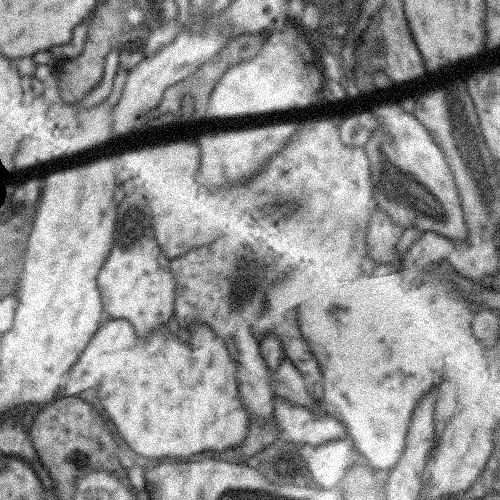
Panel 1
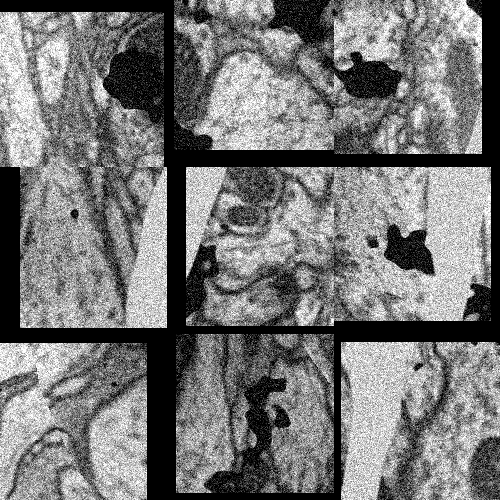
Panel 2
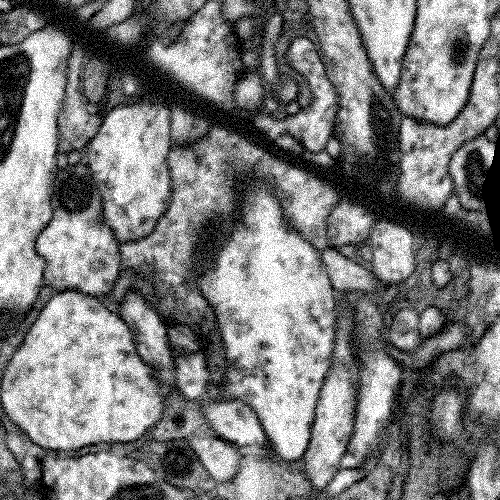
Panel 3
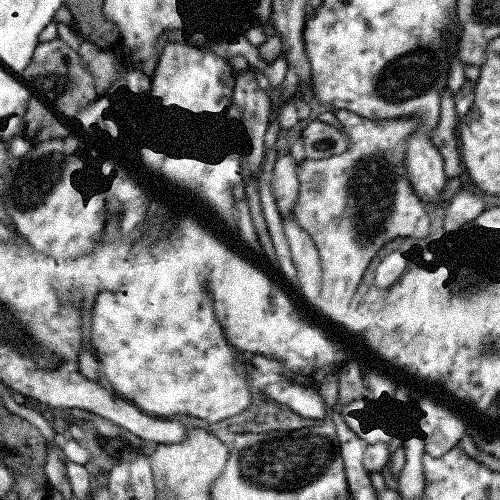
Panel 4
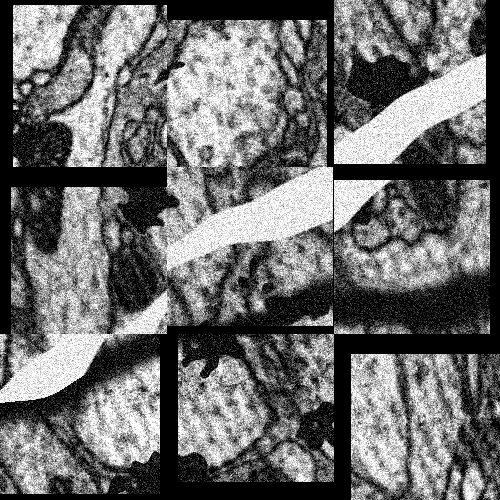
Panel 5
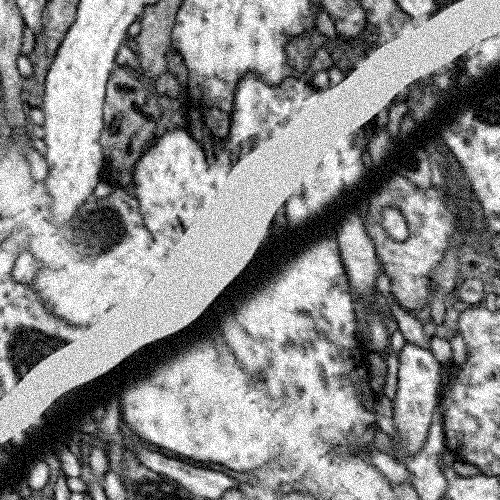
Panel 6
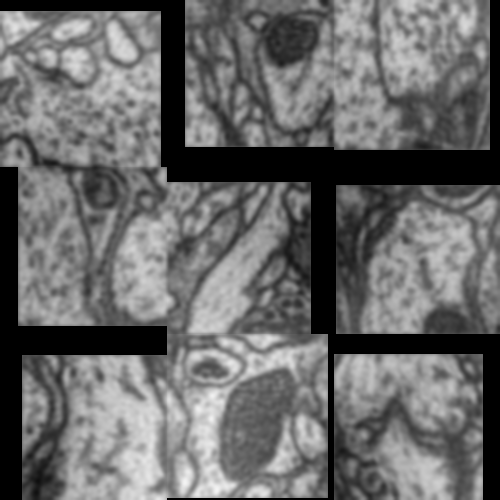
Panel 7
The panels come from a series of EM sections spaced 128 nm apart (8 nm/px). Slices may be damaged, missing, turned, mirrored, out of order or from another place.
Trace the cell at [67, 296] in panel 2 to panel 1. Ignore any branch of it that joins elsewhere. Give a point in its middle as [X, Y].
[363, 314]

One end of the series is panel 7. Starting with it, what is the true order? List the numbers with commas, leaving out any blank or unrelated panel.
7, 4, 6, 2, 5, 3, 1

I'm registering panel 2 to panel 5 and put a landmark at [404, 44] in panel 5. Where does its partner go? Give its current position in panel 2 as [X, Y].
[413, 450]

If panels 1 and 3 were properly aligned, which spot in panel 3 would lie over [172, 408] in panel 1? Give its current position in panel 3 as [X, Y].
[70, 404]

